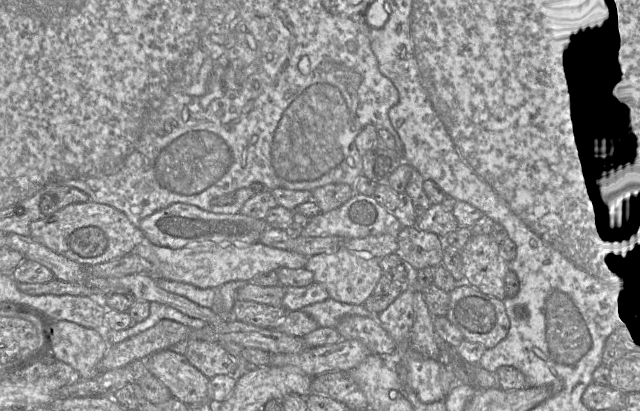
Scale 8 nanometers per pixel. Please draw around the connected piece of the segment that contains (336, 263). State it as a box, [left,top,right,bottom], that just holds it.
[304,247,383,305]

